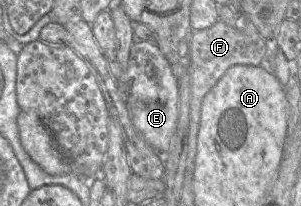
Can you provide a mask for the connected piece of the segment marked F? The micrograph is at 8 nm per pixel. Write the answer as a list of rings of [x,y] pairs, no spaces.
[[[218,20],[211,27],[194,30],[191,37],[188,70],[191,79],[191,99],[189,111],[187,173],[193,173],[197,153],[197,140],[201,119],[201,108],[204,96],[212,89],[225,72],[234,65],[260,66],[267,52],[267,41],[260,35],[252,22],[246,22],[243,29],[237,29]]]

